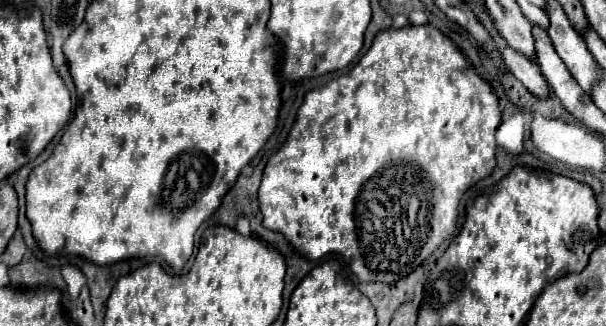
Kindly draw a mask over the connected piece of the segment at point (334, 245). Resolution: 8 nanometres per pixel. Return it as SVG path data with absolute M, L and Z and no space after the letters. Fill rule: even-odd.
M407 25L401 29L387 29L385 33L377 33L371 49L347 75L341 75L339 79L333 79L305 95L293 129L289 131L281 149L269 157L263 169L263 181L257 195L263 227L281 233L307 259L319 259L328 253L343 253L343 249L347 249L351 271L359 277L361 283L393 283L417 269L441 243L445 243L455 233L457 207L463 193L477 181L491 175L495 169L495 131L499 123L501 111L491 85L479 77L467 57L461 55L451 39L445 37L437 27Z

